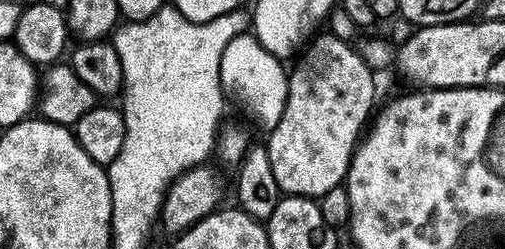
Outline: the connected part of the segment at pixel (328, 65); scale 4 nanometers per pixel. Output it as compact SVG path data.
M331 32L313 37L295 62L296 67L292 66L288 75L289 94L285 111L278 124L270 130L266 145L270 152L270 165L274 167L274 180L278 180L278 188L288 196L320 200L323 199L323 194L330 193L339 182L341 185L348 177L352 153L356 151L362 131L373 113L376 82L372 79L375 78L374 71L362 60L359 49L338 40Z

